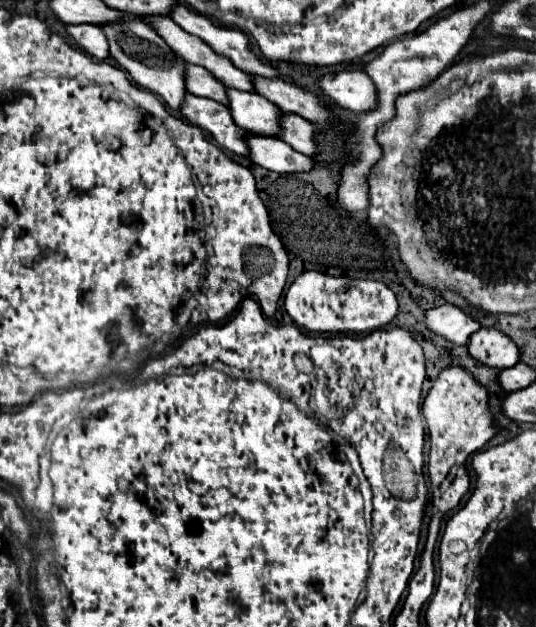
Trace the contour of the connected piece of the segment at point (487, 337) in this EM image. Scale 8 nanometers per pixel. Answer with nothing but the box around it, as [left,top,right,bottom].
[469,328,519,368]

